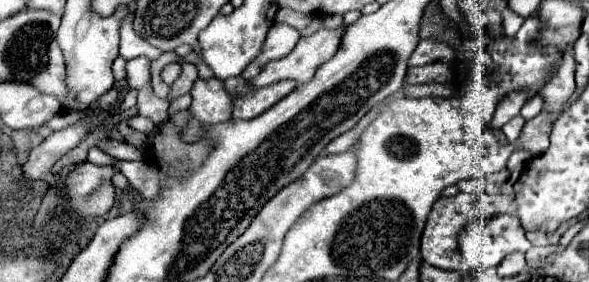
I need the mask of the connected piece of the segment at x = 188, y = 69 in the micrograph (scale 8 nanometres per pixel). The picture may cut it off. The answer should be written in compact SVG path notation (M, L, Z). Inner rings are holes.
M179 61L182 72L179 78L171 85L168 100L173 100L184 94L188 94L198 77L197 67L186 61Z

